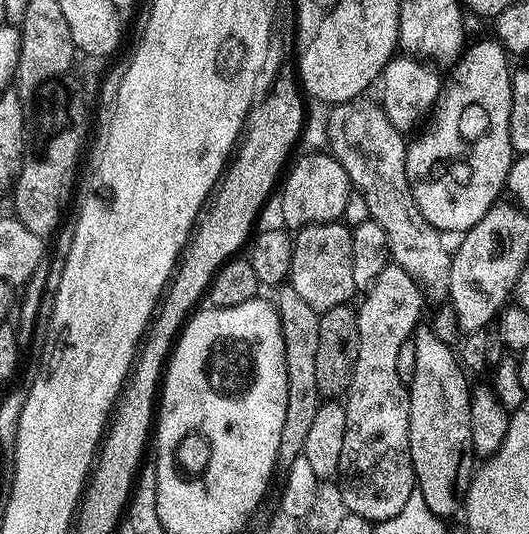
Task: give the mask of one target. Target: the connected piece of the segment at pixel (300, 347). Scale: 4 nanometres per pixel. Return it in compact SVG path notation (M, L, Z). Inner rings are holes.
M289 282L276 288L275 306L283 335L283 353L287 361L287 413L283 417L283 433L279 433L277 461L287 469L304 449L304 441L314 420L315 413L322 405L323 396L315 378L315 353L319 349L319 321L321 316Z

